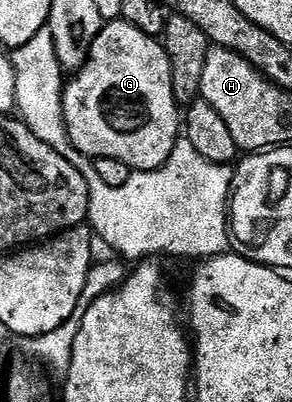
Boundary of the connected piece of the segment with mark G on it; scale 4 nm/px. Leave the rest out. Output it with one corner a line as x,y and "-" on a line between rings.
125,20
103,25
97,38
89,43
86,61
71,78
74,79
71,82
69,79
65,83
62,92
63,116
66,120
67,134
70,137
71,144
82,154
89,155
91,159
111,157
112,160
123,161
124,164
130,166
131,171
160,169
172,156
174,142
180,137
180,110
178,114
178,106
174,103
176,87
172,76
172,68
170,67
170,58
166,55
165,45
161,41
155,40
151,35
145,34
143,30
138,30

